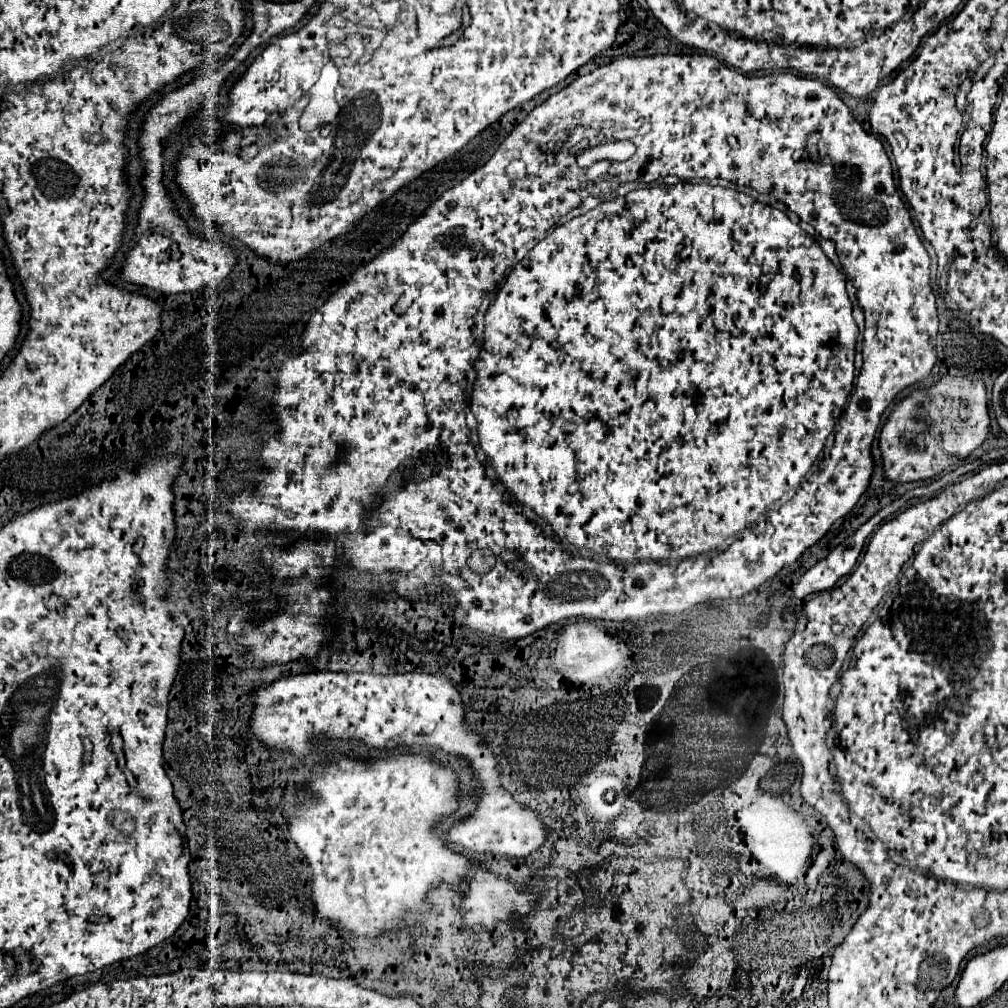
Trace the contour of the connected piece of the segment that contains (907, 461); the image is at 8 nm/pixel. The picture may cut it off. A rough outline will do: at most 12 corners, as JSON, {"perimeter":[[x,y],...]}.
{"perimeter":[[981,381],[913,391],[881,431],[885,477],[921,481],[989,431]]}

